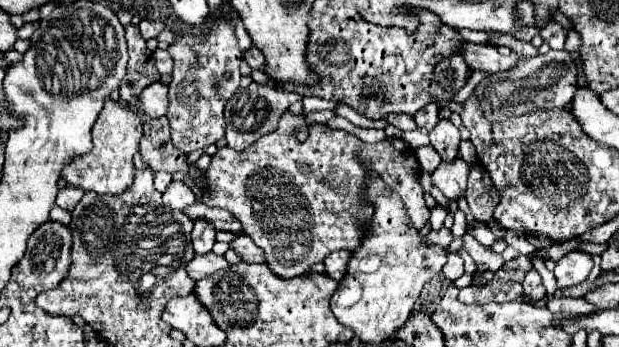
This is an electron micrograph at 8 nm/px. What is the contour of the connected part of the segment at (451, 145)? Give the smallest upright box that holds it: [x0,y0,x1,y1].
[430,119,460,163]

